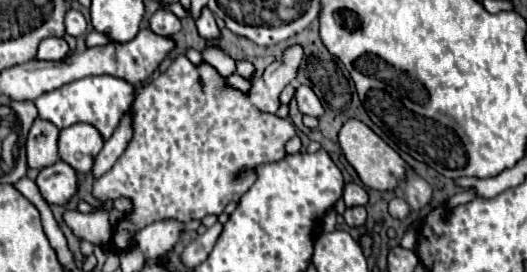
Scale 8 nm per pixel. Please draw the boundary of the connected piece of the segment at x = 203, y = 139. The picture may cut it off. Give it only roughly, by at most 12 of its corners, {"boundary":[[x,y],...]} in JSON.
{"boundary":[[187,56],[137,86],[93,196],[149,222],[219,216],[285,156],[289,120]]}

